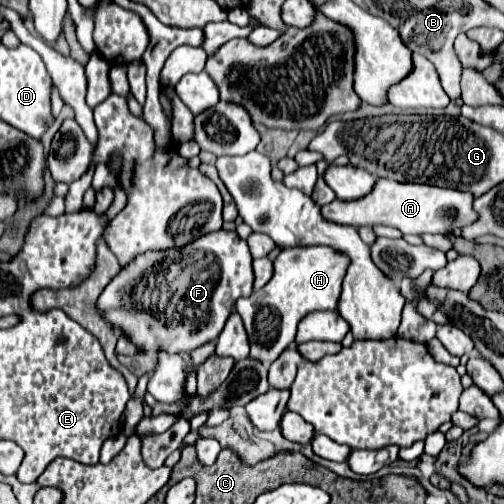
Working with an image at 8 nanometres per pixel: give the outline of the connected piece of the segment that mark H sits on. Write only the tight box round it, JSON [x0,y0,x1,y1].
[237,247,347,365]

